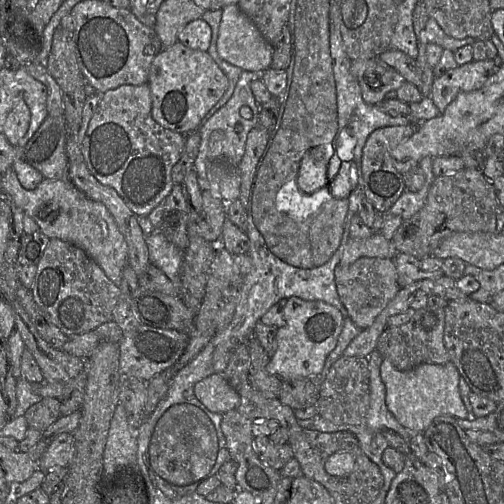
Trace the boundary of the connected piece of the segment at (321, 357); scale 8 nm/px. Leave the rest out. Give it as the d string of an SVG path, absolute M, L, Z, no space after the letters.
M288 298L284 309L284 325L278 328L276 349L267 364L267 372L282 380L317 377L337 344L343 324L341 312L328 303Z

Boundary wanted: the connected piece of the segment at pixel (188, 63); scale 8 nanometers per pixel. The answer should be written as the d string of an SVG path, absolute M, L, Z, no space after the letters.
M178 41L155 57L150 66L148 85L153 119L166 129L190 134L198 131L203 118L222 98L229 80L208 52L193 50Z

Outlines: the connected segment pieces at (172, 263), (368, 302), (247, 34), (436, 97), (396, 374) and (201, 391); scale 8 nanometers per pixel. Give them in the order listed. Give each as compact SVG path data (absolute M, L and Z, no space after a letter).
M160 231L145 236L150 264L159 268L170 281L181 288L181 268L184 251L172 244Z
M361 257L347 266L338 264L335 269L335 284L350 319L362 330L372 325L400 289L394 260L378 257Z
M231 4L222 9L217 51L223 60L240 67L243 71L262 74L271 67L274 47L264 39L255 24L239 6Z
M494 60L458 65L434 79L430 97L442 113L459 93L480 89L498 68Z
M384 358L380 375L386 388L385 403L388 410L406 429L422 433L438 416L470 419L459 392L459 374L453 362L445 364L420 364L410 370L401 371Z
M212 374L194 386L196 398L211 412L224 414L237 409L238 392L227 382L223 374Z

